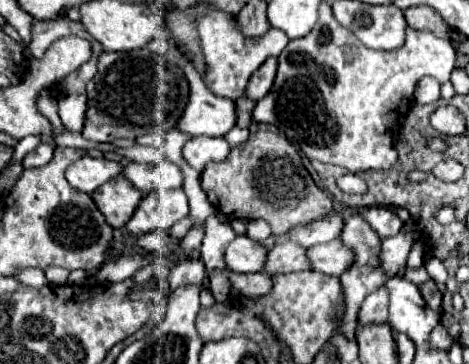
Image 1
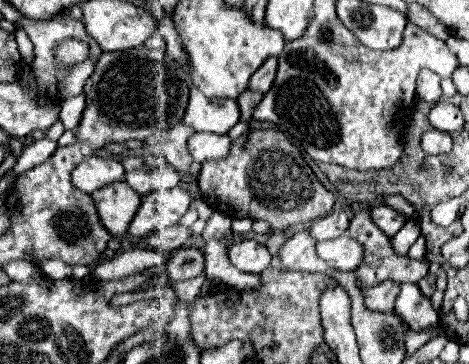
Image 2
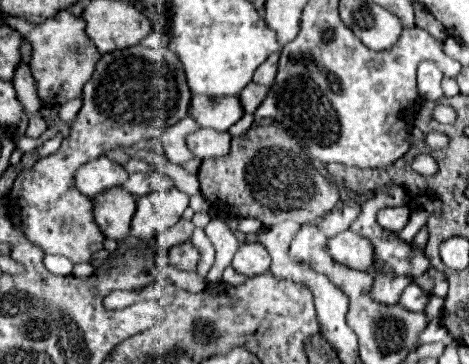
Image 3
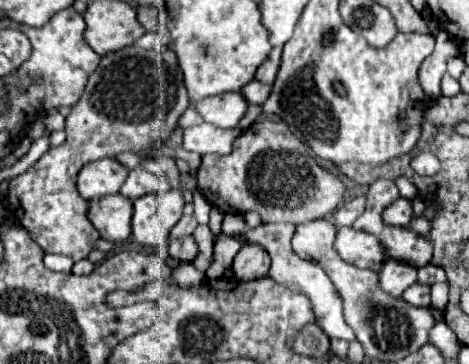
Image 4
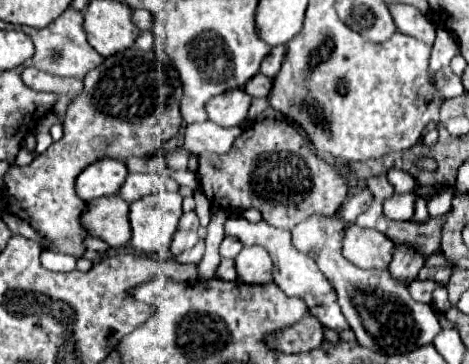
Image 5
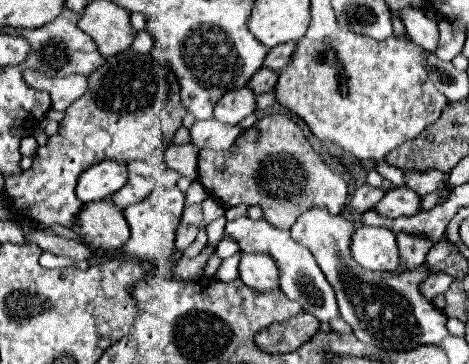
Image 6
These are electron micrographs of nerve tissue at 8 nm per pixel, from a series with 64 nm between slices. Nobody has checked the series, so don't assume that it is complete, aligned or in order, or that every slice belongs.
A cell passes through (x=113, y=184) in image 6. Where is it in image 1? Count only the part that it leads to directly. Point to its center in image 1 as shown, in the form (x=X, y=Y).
(x=87, y=173)

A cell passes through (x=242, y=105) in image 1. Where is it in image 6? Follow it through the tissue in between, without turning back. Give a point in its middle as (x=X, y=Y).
(x=263, y=82)

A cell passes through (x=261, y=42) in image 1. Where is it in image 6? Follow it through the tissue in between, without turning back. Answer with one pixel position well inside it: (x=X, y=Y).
(x=206, y=40)

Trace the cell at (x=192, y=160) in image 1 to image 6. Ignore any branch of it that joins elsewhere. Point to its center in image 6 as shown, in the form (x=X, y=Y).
(x=208, y=134)

